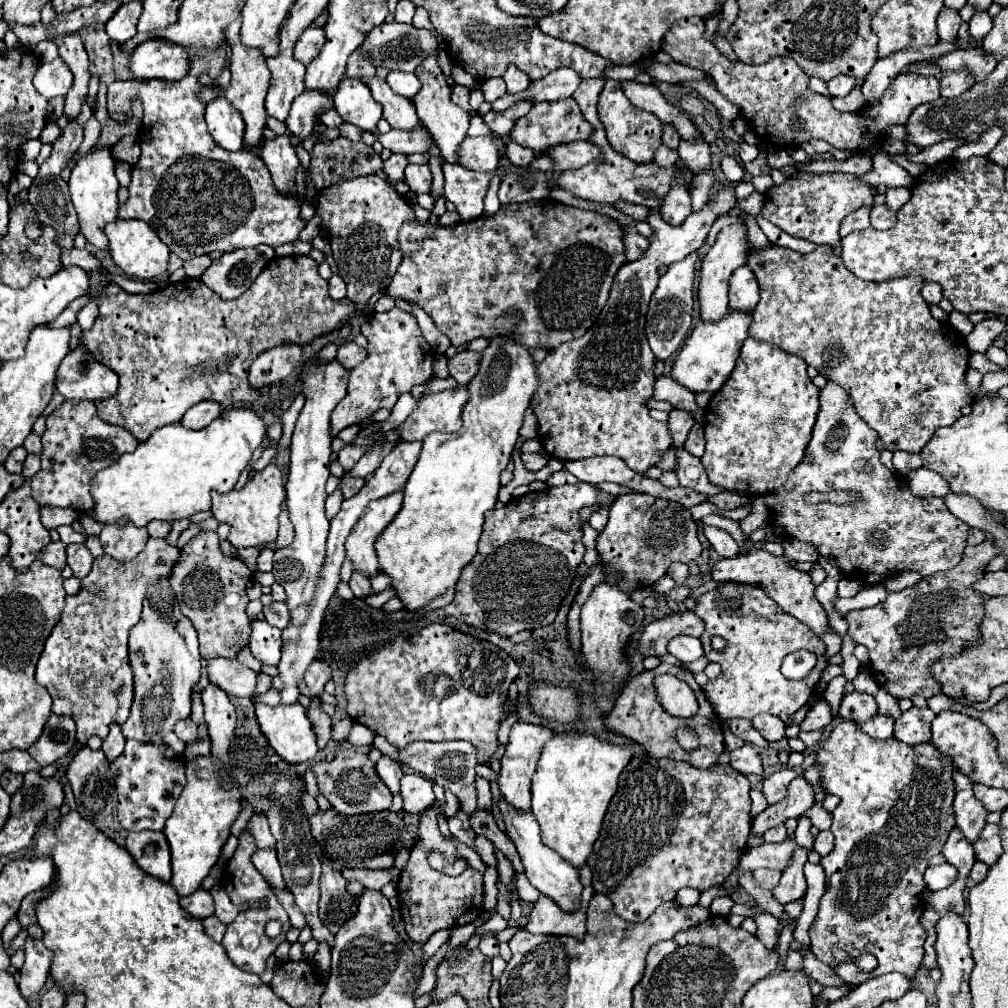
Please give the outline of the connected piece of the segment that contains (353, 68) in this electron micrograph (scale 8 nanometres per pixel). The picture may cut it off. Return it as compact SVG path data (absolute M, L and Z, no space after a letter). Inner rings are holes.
M353 53L349 57L345 77L359 77L363 81L363 79L369 79L373 75L375 75L375 67L367 65L367 61L363 61L363 57L359 57L359 53Z

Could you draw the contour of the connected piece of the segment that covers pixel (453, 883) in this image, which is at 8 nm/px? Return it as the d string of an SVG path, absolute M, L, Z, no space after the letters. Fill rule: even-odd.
M429 807L423 815L421 827L419 827L419 845L411 851L409 863L401 873L401 879L397 883L399 891L399 905L405 921L405 929L411 941L415 943L427 943L427 939L439 931L439 929L453 929L465 923L471 923L483 913L483 875L468 864L467 871L463 871L459 877L449 877L445 873L433 871L427 863L427 849L439 849L448 855L464 858L456 849L454 843L445 839L441 831L437 829L437 817L435 809Z

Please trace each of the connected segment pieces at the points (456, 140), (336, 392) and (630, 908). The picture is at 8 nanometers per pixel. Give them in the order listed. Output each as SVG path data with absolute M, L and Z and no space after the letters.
M429 57L427 61L423 61L423 65L419 65L419 69L415 71L415 75L421 81L421 91L415 95L413 105L417 109L417 117L427 125L429 133L433 135L433 141L437 145L437 149L441 151L441 157L447 163L459 165L459 147L463 143L463 139L467 137L467 129L469 129L469 113L463 111L461 107L457 107L449 95L451 95L451 87L447 85L441 69L437 67L437 59Z
M333 361L329 365L319 365L317 369L305 375L299 375L299 381L295 385L295 391L305 395L305 407L301 409L291 439L291 467L285 483L287 509L289 509L289 519L295 527L295 541L285 549L275 551L273 571L271 571L275 575L275 581L285 587L287 593L285 603L289 611L313 601L325 563L325 543L329 531L329 521L325 517L325 499L327 499L325 481L329 479L329 463L331 463L329 457L333 441L329 417L337 407L337 403L347 393L347 377L349 371L343 369L343 365L339 365L337 361Z
M633 759L619 777L619 789L609 803L601 833L593 845L593 853L587 859L587 865L593 871L593 889L597 893L611 895L619 917L631 923L641 923L663 901L675 899L681 887L705 891L721 885L747 851L749 831L751 799L749 781L743 773L729 765L715 765L703 771L673 759Z

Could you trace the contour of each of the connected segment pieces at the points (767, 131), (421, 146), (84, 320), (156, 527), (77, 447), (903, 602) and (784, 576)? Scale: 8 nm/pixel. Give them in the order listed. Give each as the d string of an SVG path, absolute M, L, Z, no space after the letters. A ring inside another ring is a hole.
M689 17L683 21L677 21L675 25L671 25L667 39L663 43L663 49L677 61L689 67L697 67L709 75L713 75L715 83L717 83L717 91L731 101L735 107L741 109L743 117L751 123L755 135L761 141L771 141L777 147L785 147L785 145L797 145L797 143L805 143L809 139L823 139L829 145L837 147L837 149L851 149L851 151L861 151L865 149L869 143L879 143L881 135L885 133L887 125L903 125L903 121L907 121L907 117L911 115L911 111L923 103L935 101L939 97L939 93L943 97L959 97L963 95L967 89L973 87L975 81L971 81L971 77L963 77L963 73L951 73L951 77L941 77L941 81L937 77L925 77L925 75L915 75L915 73L903 73L899 75L887 89L887 93L883 95L883 99L879 101L879 105L872 105L862 108L862 113L839 113L837 109L833 109L831 99L825 95L817 95L811 93L807 89L807 77L803 73L803 69L799 69L799 65L791 59L791 57L773 57L771 61L763 63L763 65L747 65L743 61L729 61L723 53L717 51L717 47L705 39L705 23L699 17ZM799 119L799 129L793 129L793 121Z
M419 125L419 129L415 131L399 131L399 129L391 129L389 133L379 135L379 143L389 149L391 153L425 153L429 149L431 135L427 135L423 131L423 127Z
M91 299L91 301L89 301L89 303L79 311L79 315L77 315L77 323L81 325L81 329L83 329L83 331L87 331L87 329L91 329L93 321L97 319L97 315L99 315L97 299Z
M151 521L147 525L147 531L151 537L167 537L169 531L171 531L171 523L167 521Z
M65 401L47 417L47 429L41 437L43 455L41 471L31 479L35 501L45 507L61 507L75 511L93 509L95 501L91 497L91 481L99 471L113 465L121 455L137 449L139 439L135 439L127 429L103 423L97 415L97 407L91 401Z
M993 541L967 547L955 569L923 577L913 587L889 593L879 605L847 613L847 635L869 649L869 671L879 687L895 699L911 699L913 695L929 699L941 693L941 685L929 669L943 657L959 655L983 641L979 627L989 595L975 591L973 583L985 575L985 567L995 555Z
M753 549L747 555L737 555L731 559L719 559L713 565L711 571L715 581L737 581L737 583L755 583L757 587L761 587L767 597L771 597L785 613L793 615L795 619L799 619L801 623L805 623L813 635L823 637L823 633L829 631L829 621L827 621L827 613L823 609L823 605L815 599L815 583L811 581L811 575L805 571L799 571L793 567L793 561L789 561L785 555L777 557L771 555L765 549Z

